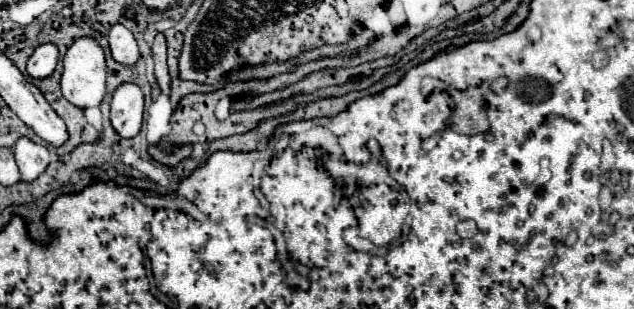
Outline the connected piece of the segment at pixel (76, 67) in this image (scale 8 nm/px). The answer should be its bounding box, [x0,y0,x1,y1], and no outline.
[62,37,106,109]

